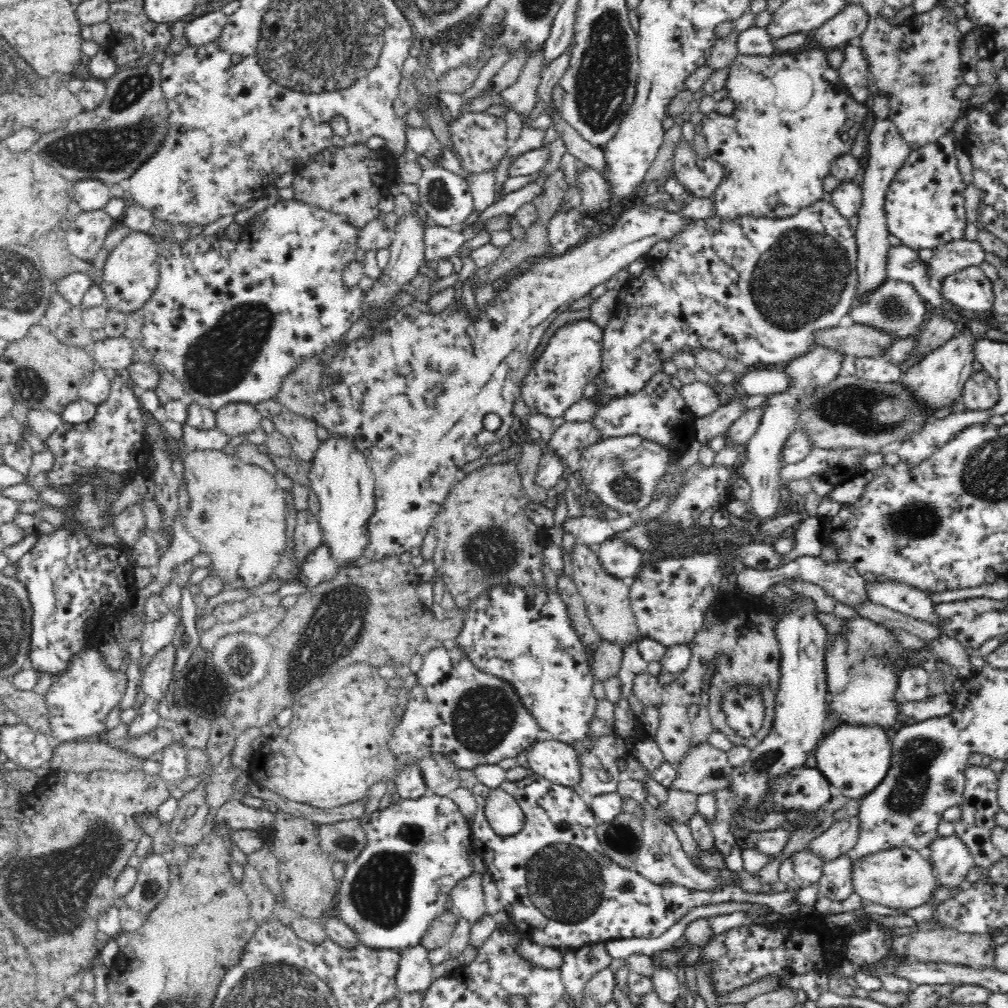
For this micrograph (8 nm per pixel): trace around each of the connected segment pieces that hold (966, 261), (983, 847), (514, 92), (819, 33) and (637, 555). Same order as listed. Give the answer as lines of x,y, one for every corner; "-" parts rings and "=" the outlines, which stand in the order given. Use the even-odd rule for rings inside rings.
965,238
952,240
935,248
932,257
927,260
927,278
942,283
946,276
980,264
984,260
984,252
980,243
976,241
968,241
=
970,766
965,770
964,801
962,817
954,823
956,835
966,844
971,852
977,868
989,869
1003,857
1003,854
992,845
990,834
996,826
994,814
1000,811
998,806
997,788
999,785
998,776
988,767
=
543,48
542,50
538,50
536,54
532,54
532,56
526,60
525,66
521,69
516,82
498,92
498,96
510,104
514,111
517,113
524,113
524,122
526,116
530,114
530,111
536,106
536,101
541,97
537,92
537,86
541,79
542,70
544,70
544,66
542,66
542,55
=
847,5
840,14
828,19
812,34
814,44
821,49
843,48
849,42
857,41
866,30
869,14
860,5
=
617,535
608,537
595,551
602,567
612,576
625,581
632,581
644,564
644,551

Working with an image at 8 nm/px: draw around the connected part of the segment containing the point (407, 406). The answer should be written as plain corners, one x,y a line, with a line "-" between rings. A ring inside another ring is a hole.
641,202
631,203
626,208
623,209
622,214
619,216
616,222
612,224
612,226
610,226
608,229
603,228
592,238
588,238
587,240
584,240
583,242
580,243
579,246
574,246
573,249
570,249
565,255
562,255
560,257
544,257
544,256
537,257
534,259
534,261
528,264
528,268
526,268
525,270
524,268
522,268
522,270
520,270
520,272
518,272
517,274
514,273
513,275
510,275
508,273
506,274
507,277
504,276
504,277
498,278
498,279
504,279
503,287
500,287
499,289
495,288
496,292
494,294
494,298
492,298
491,300
483,304
483,306
477,312
477,314
473,316
474,320
472,318
472,315
470,315
471,306
468,306
463,301
460,301
458,303
458,301
454,300
451,305
448,305
445,308
442,308
440,312
432,311
428,307
427,302
412,301
406,306
404,306
402,309
398,310
398,312
393,317
388,317
387,319
384,319
382,321
382,324
378,324
376,328
372,327
370,329
372,330
372,332
366,331
364,334
362,334
362,336
360,336
359,338
356,338
356,340
352,340
352,342
350,342
349,344
348,343
344,344
343,347
341,348
341,351
338,354
336,354
334,358
332,358
332,362
328,362
328,364
324,364
324,372
321,380
322,384
320,384
320,388
318,388
318,392
316,392
314,396
312,419
315,421
315,423
318,426
322,426
322,428
326,430
329,436
342,436
346,440
351,440
351,444
354,445
354,447
358,449
360,453
363,453
366,460
368,460
368,465
370,465
370,469
374,474
376,512
374,516
372,516
372,518
368,520
368,524
366,524
366,534
368,534
368,550
366,550
366,552
362,554
362,556
365,556
365,559
361,559
361,562
364,562
364,561
370,562
372,560
382,559
384,558
384,556
387,557
388,555
399,556
406,551
410,551
410,548
412,548
412,546
417,546
419,548
422,546
424,535
427,534
427,528
432,526
432,524
435,524
434,518
436,514
438,514
439,508
441,507
441,504
444,502
444,499
446,498
448,491
451,489
450,486
452,486
456,482
456,480
459,479
459,478
454,478
454,476
461,476
460,467
464,466
468,462
471,462
477,458
480,458
482,456
482,451
484,446
486,446
486,444
488,444
489,442
492,442
492,441
506,442
509,439
509,437
511,437
511,432
514,430
518,422
516,416
512,414
513,404
516,398
521,396
521,388
523,385
522,381
525,380
525,376
530,371
530,362
532,362
531,356
534,353
537,346
539,345
539,342
543,334
546,332
548,326
552,324
552,322
554,321
554,319
556,319
556,317
558,316
558,314
560,314
560,312
564,312
564,310
569,310
570,304
572,304
574,300
580,298
580,296
582,296
586,292
590,292
590,290
592,290
592,288
594,288
595,286
598,286
598,284
602,284
606,282
606,280
608,280
609,278
612,278
612,276
614,276
616,272
620,271
621,268
628,267
631,262
634,262
637,258
640,258
640,256
647,255
647,252
650,250
650,248
652,248
652,246
654,246
654,244
656,244
656,242
658,242
659,240
664,240
664,238
667,240
670,240
672,238
672,235
674,235
675,232
678,232
680,229
683,229
683,226
687,222
688,222
687,218
683,218
683,216
680,216
677,212
670,213
670,212
664,211
664,209
659,207
657,204
655,205
651,204
651,206
646,206
646,205
641,205
-
487,412
496,412
496,414
498,414
498,416
500,416
501,418
501,426
493,432
484,429
484,426
482,425
482,416
484,416
484,414
486,414

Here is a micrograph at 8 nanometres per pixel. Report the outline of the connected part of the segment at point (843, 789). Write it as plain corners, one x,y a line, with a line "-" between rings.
838,724
815,748
816,769
848,799
861,800
886,776
891,761
891,743
886,730
875,726

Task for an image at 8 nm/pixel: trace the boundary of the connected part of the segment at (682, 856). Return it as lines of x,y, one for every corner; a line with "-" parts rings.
623,776
618,784
618,790
616,790
616,792
621,797
630,797
637,801
645,810
645,816
641,819
643,827
642,847
638,852
638,856
635,858
634,866
630,868
630,870
640,874
640,876
655,884
671,883
674,885
681,885
694,892
718,890
718,888
722,888
722,886
727,886
720,880
717,872
700,872
692,865
690,859
688,859
687,855
683,852
682,844
680,840
678,840
678,836
671,825
666,821
660,821
655,815
655,807
646,803
646,788
641,786
641,782
634,782

